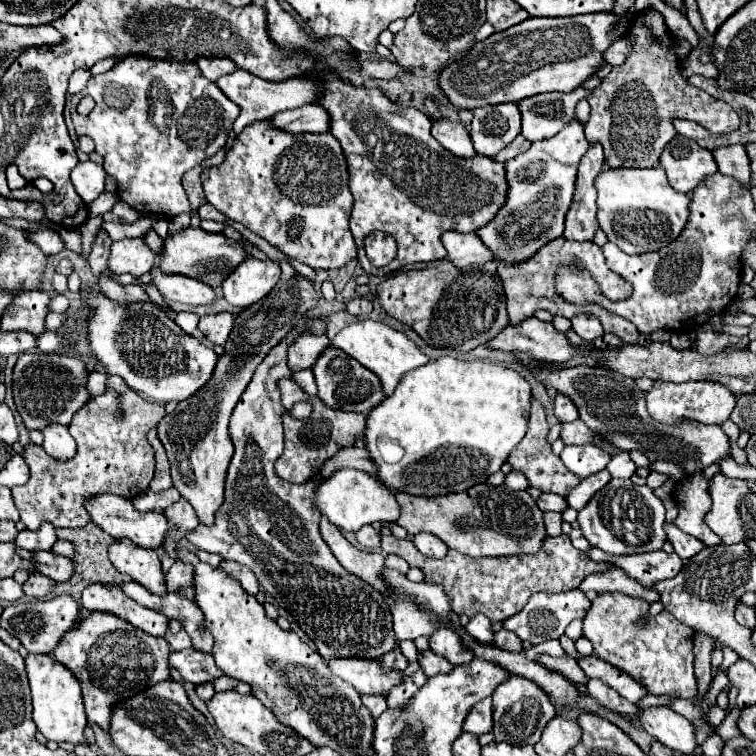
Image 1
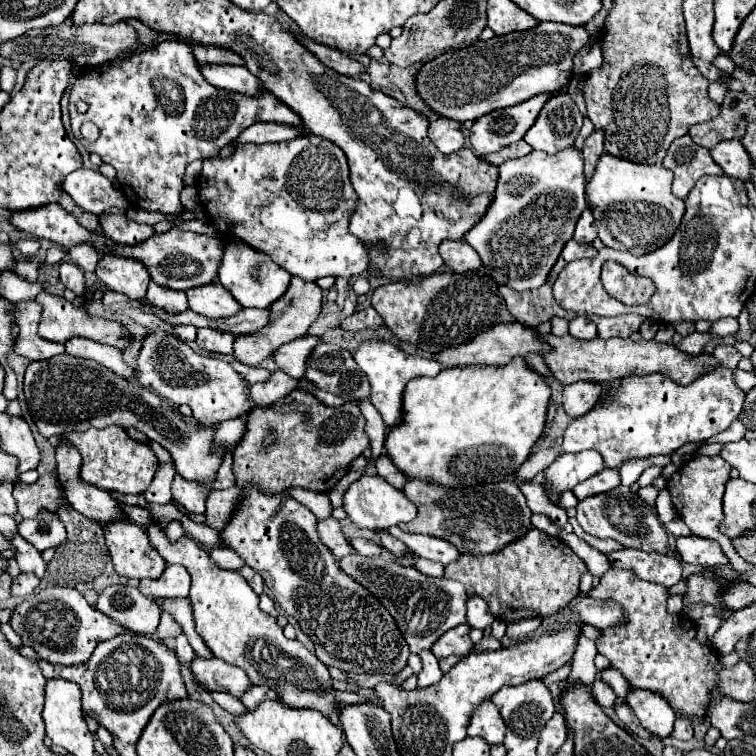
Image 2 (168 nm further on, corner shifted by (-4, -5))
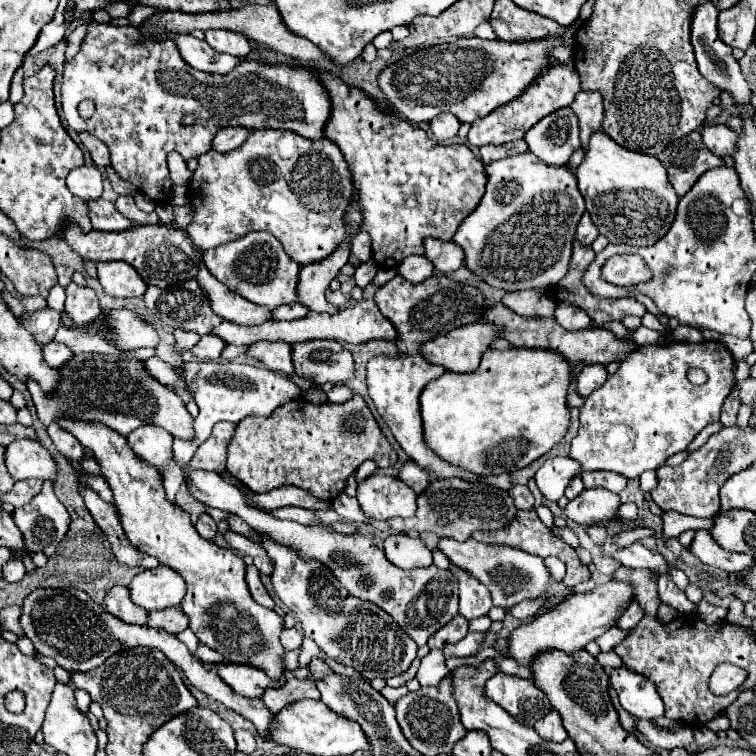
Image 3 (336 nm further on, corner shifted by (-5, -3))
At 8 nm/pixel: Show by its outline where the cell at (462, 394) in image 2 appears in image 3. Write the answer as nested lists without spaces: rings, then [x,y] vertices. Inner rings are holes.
[[[488,349],[480,361],[480,367],[472,373],[450,373],[446,371],[442,377],[430,381],[422,393],[420,393],[420,413],[422,413],[422,427],[424,427],[424,441],[430,449],[436,451],[436,455],[440,459],[444,459],[446,463],[454,463],[458,467],[464,467],[466,471],[474,473],[474,475],[502,475],[502,473],[510,473],[514,469],[522,469],[526,465],[530,465],[532,461],[536,461],[538,457],[542,457],[544,453],[548,453],[564,435],[570,423],[570,415],[568,415],[568,407],[566,407],[566,389],[570,385],[570,365],[564,361],[564,357],[560,357],[554,351],[538,351],[538,349],[508,349],[508,351],[496,351],[496,349]],[[476,443],[502,443],[502,445],[476,445]],[[520,443],[530,443],[532,451],[526,451],[524,445]]]

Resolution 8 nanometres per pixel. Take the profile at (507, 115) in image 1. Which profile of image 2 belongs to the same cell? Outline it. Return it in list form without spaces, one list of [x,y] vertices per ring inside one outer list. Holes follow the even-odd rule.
[[[539,93],[519,105],[513,105],[511,109],[499,109],[477,119],[469,131],[473,151],[483,157],[485,153],[501,151],[503,147],[521,141],[551,95],[553,93]]]

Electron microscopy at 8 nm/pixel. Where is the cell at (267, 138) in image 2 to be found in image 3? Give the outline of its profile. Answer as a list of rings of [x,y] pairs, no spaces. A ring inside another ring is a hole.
[[[224,127],[216,133],[216,137],[212,141],[212,147],[220,153],[232,151],[232,149],[240,147],[248,139],[250,133],[252,133],[252,129],[248,129],[248,127]]]

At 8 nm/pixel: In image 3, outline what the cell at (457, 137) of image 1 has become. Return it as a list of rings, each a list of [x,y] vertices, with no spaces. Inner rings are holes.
[[[442,113],[430,121],[430,129],[438,143],[450,143],[458,135],[460,121],[452,113]]]

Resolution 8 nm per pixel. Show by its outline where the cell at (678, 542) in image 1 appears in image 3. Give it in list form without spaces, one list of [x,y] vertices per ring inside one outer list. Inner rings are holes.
[[[696,531],[696,537],[692,541],[692,545],[688,547],[690,553],[700,559],[702,565],[706,567],[714,567],[718,571],[726,571],[726,573],[732,573],[732,571],[740,571],[740,569],[746,569],[754,563],[754,559],[750,555],[744,555],[744,553],[730,553],[730,551],[724,551],[708,531]]]

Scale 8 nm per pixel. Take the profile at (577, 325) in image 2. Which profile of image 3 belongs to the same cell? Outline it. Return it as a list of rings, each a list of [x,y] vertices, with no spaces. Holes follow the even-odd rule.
[[[558,303],[556,321],[568,331],[578,331],[578,329],[590,327],[590,317],[580,307],[574,307],[568,303]]]

